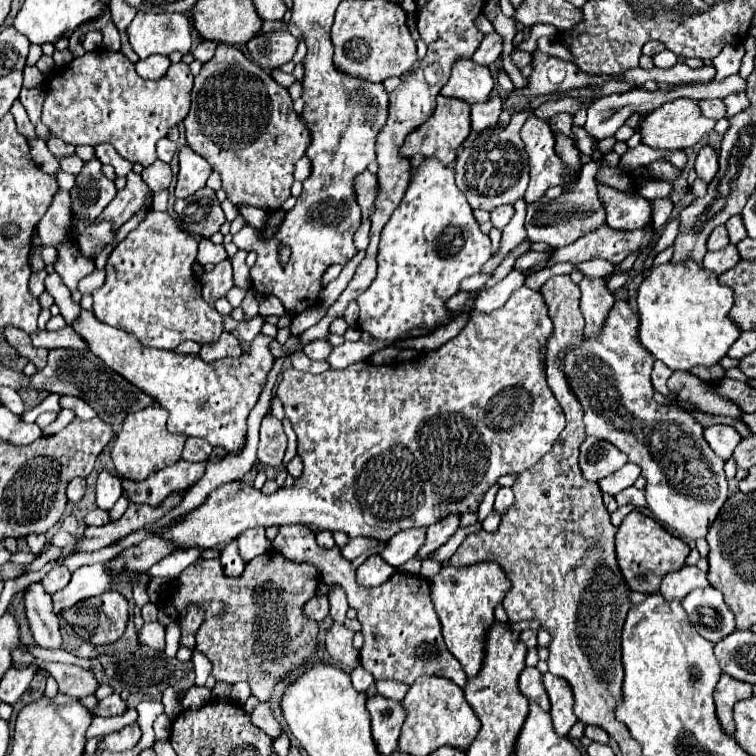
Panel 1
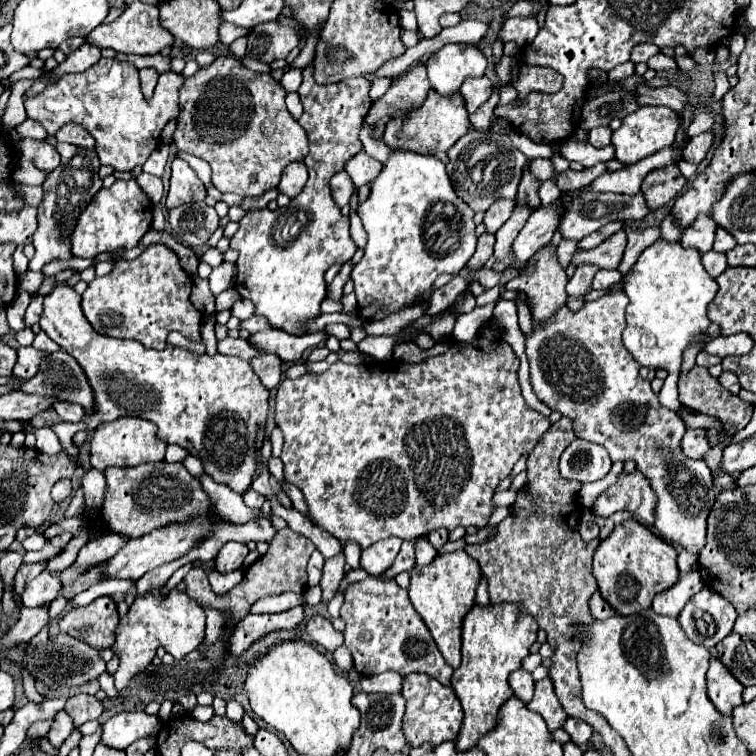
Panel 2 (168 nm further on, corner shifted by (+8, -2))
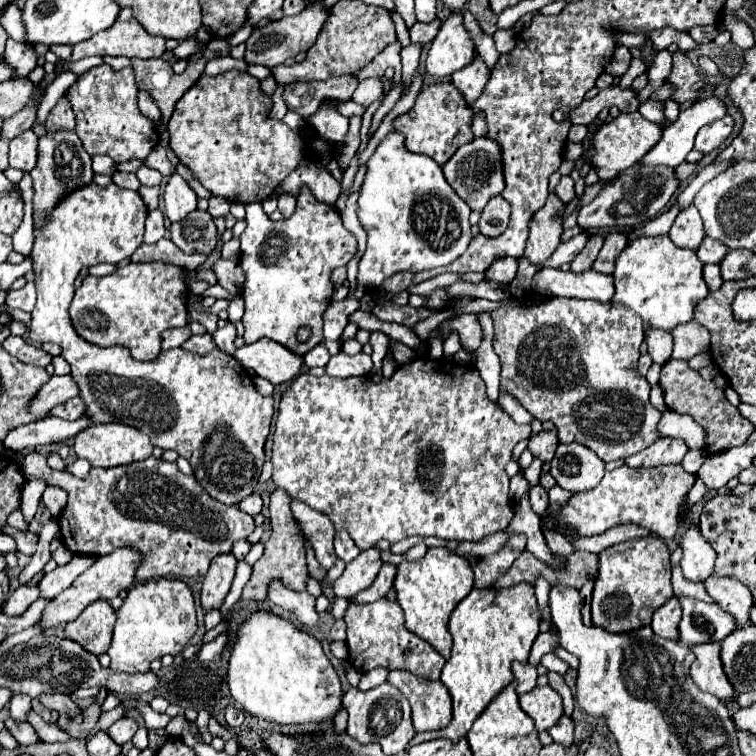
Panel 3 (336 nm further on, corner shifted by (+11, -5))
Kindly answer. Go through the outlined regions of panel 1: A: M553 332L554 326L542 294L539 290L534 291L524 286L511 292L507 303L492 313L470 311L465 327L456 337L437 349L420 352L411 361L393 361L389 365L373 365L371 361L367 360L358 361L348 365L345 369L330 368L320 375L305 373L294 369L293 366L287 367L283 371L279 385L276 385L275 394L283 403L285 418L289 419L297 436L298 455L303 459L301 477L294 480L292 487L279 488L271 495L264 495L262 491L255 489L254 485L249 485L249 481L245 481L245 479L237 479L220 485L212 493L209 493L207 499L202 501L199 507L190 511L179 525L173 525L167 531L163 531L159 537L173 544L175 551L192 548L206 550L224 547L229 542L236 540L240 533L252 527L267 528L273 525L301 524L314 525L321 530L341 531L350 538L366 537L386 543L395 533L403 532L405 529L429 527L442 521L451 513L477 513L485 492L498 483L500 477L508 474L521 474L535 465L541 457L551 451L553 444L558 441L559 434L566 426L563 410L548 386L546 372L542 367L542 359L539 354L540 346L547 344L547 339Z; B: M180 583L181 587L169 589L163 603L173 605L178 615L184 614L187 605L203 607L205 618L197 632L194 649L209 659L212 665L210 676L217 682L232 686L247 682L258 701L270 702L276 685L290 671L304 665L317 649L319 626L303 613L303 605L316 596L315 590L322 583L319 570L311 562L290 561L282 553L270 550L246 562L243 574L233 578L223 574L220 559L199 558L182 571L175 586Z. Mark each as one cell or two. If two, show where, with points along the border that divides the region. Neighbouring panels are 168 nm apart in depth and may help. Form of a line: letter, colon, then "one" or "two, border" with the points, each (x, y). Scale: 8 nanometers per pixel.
A: one
B: one

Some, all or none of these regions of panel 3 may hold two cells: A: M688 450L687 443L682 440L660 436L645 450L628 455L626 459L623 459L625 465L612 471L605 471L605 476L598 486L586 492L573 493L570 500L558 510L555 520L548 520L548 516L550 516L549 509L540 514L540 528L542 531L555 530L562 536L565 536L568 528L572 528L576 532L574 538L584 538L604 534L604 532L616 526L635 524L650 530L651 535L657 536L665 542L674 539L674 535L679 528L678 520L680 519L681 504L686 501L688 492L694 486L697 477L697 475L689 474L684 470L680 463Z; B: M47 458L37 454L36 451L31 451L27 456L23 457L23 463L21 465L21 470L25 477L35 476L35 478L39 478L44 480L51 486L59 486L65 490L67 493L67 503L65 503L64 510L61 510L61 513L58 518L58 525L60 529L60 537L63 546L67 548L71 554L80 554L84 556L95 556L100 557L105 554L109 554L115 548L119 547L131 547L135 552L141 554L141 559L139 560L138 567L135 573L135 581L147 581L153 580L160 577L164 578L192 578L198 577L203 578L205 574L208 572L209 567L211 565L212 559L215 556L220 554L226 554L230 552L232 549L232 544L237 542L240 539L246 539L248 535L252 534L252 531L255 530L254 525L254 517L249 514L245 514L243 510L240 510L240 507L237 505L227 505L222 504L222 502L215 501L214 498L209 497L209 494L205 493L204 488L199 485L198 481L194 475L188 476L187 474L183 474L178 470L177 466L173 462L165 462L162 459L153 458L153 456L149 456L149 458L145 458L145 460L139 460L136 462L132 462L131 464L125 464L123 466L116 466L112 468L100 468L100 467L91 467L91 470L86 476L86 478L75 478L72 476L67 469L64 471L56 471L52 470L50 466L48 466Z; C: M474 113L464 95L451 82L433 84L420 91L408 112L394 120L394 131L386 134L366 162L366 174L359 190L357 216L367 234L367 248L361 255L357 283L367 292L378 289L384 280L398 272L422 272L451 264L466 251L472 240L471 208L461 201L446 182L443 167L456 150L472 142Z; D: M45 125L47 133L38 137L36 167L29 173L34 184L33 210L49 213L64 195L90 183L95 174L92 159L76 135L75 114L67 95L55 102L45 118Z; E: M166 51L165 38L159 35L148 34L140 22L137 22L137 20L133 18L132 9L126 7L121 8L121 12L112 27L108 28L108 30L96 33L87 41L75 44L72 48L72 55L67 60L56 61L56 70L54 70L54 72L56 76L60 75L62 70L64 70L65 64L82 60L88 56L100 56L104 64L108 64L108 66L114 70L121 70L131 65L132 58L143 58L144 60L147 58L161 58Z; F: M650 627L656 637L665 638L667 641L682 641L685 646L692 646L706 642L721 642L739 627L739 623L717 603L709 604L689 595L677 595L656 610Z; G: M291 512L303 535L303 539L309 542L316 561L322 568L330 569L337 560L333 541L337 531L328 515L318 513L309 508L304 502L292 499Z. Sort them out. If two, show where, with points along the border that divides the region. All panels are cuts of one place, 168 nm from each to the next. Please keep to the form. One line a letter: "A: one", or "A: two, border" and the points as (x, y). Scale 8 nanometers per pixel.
A: two, border (680, 464), (663, 464), (638, 468), (625, 465)
B: one
C: two, border (394, 131), (397, 130), (404, 136), (404, 144), (410, 151), (424, 153), (442, 167)
D: two, border (74, 129), (60, 129), (47, 131)
E: two, border (102, 57), (107, 54), (113, 56), (124, 55), (130, 59)
F: two, border (676, 596), (681, 609), (681, 617), (678, 624), (679, 640)
G: one

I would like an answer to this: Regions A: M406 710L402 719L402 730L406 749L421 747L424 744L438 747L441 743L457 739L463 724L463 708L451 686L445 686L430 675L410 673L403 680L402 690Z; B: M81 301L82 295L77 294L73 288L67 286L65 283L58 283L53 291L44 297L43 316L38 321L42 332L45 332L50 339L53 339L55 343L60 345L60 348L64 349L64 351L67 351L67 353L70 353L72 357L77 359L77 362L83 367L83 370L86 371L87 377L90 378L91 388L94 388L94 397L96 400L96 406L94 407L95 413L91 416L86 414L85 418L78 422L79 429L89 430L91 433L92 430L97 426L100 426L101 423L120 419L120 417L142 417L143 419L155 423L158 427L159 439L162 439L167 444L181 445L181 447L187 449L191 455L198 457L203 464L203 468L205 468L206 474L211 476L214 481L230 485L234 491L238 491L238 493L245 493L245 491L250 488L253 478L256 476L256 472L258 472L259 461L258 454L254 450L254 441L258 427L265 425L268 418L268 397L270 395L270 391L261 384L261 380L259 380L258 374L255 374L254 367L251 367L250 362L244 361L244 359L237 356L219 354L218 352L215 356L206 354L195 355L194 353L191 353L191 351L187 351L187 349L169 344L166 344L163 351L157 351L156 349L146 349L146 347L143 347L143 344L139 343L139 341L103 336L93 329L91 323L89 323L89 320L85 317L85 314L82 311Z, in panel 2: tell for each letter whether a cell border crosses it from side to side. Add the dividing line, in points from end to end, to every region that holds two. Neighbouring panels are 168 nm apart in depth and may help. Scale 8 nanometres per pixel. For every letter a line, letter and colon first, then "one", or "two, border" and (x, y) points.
A: one
B: one

